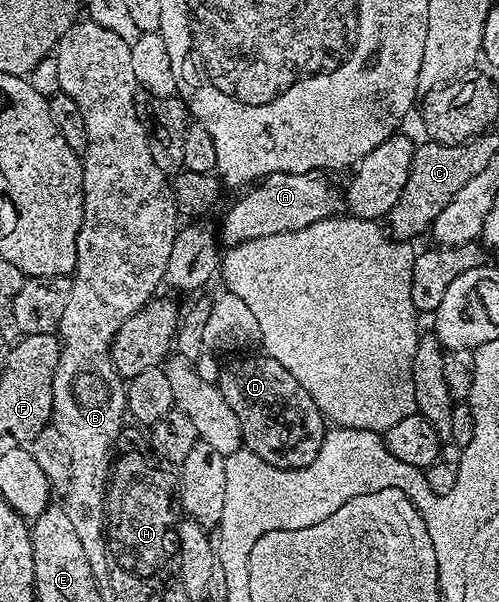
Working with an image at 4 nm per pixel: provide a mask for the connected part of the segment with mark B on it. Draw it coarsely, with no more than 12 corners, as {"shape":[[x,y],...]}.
{"shape":[[58,38],[87,126],[52,427],[67,511],[108,581],[123,322],[162,287],[179,213],[151,158],[130,44]]}

